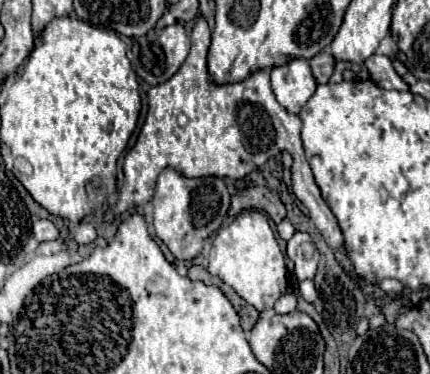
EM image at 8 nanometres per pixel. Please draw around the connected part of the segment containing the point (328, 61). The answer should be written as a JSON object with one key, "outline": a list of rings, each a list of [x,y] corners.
{"outline":[[[321,51],[309,61],[309,67],[311,67],[311,73],[313,73],[317,83],[327,83],[333,69],[335,69],[335,59],[331,57],[331,53]]]}

